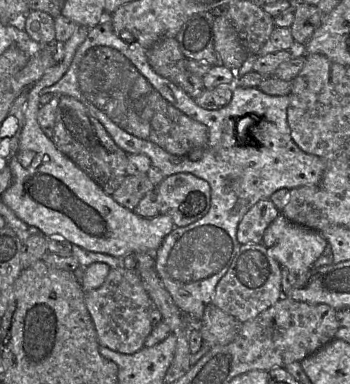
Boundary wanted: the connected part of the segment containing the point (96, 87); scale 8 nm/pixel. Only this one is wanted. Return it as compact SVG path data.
M106 17L89 29L63 77L41 90L39 104L45 105L48 98L52 99L56 95L74 97L88 108L127 154L148 156L152 166L158 168L165 177L191 173L209 183L211 197L208 212L196 222L175 227L153 253L155 271L175 305L189 319L200 321L205 307L212 304L218 282L240 250L237 228L243 216L257 202L269 199L278 189L318 185L326 163L322 158L304 152L293 141L287 122L290 95L271 96L257 87L232 86L232 98L227 105L207 110L197 105L192 97L170 80L158 75L147 60L147 50L136 42L123 41L115 34L110 19Z

